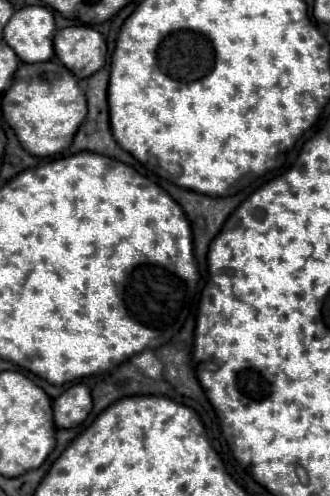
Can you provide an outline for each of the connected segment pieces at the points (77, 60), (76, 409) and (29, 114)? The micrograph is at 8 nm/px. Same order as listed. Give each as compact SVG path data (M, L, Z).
M69 26L55 34L55 56L77 76L89 78L103 68L107 44L89 26Z
M73 384L67 388L57 400L53 400L55 426L59 428L75 428L85 422L93 408L91 392L85 384Z
M57 60L21 64L11 88L3 94L3 118L15 130L21 146L39 158L65 150L87 116L87 100L73 74Z

